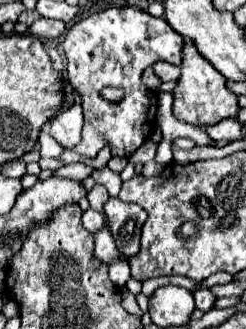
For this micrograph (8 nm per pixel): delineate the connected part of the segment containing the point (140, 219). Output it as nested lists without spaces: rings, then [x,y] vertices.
[[[116,197],[116,199],[108,199],[108,203],[104,205],[104,215],[120,255],[124,259],[138,255],[140,229],[146,221],[146,211],[134,203],[124,203]]]

